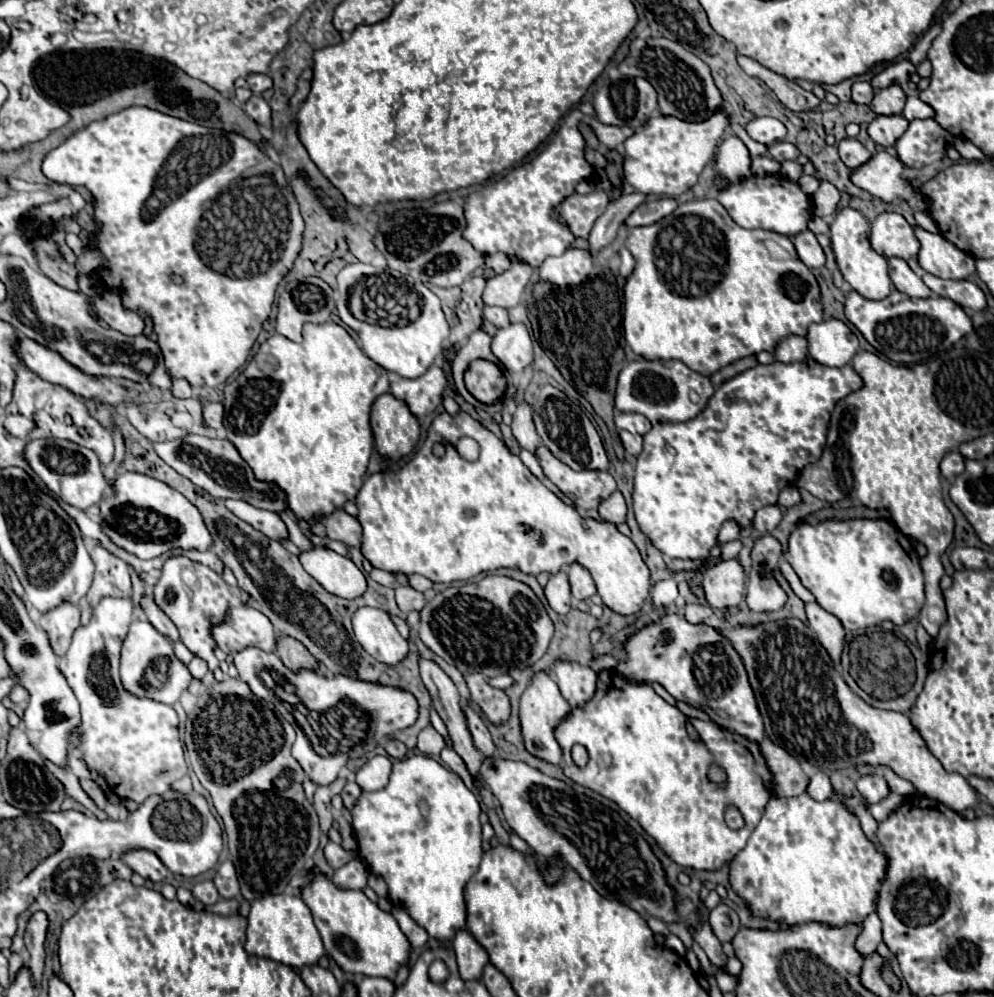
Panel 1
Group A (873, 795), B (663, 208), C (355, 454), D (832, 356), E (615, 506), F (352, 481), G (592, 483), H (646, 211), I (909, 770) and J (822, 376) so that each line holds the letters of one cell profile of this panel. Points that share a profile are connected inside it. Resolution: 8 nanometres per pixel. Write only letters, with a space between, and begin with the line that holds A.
A
B H
C F
D
E
G
I
J

